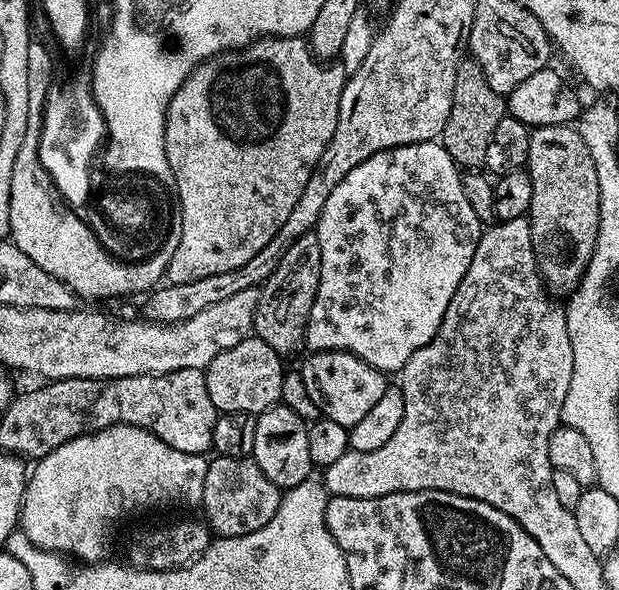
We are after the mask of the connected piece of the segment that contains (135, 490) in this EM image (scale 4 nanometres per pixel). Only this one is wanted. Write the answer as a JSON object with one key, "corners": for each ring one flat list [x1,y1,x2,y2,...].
{"corners":[[116,424,98,432,89,432,71,442,63,442,59,450,51,450,51,454,32,465,27,476,25,500,21,504,19,528,37,548,60,552,77,562,95,564,108,557,105,555,113,544,113,531,124,516,140,508,157,508,160,504,200,505,208,469,209,460,205,456,183,454,183,450,167,446,167,442,146,428]]}

